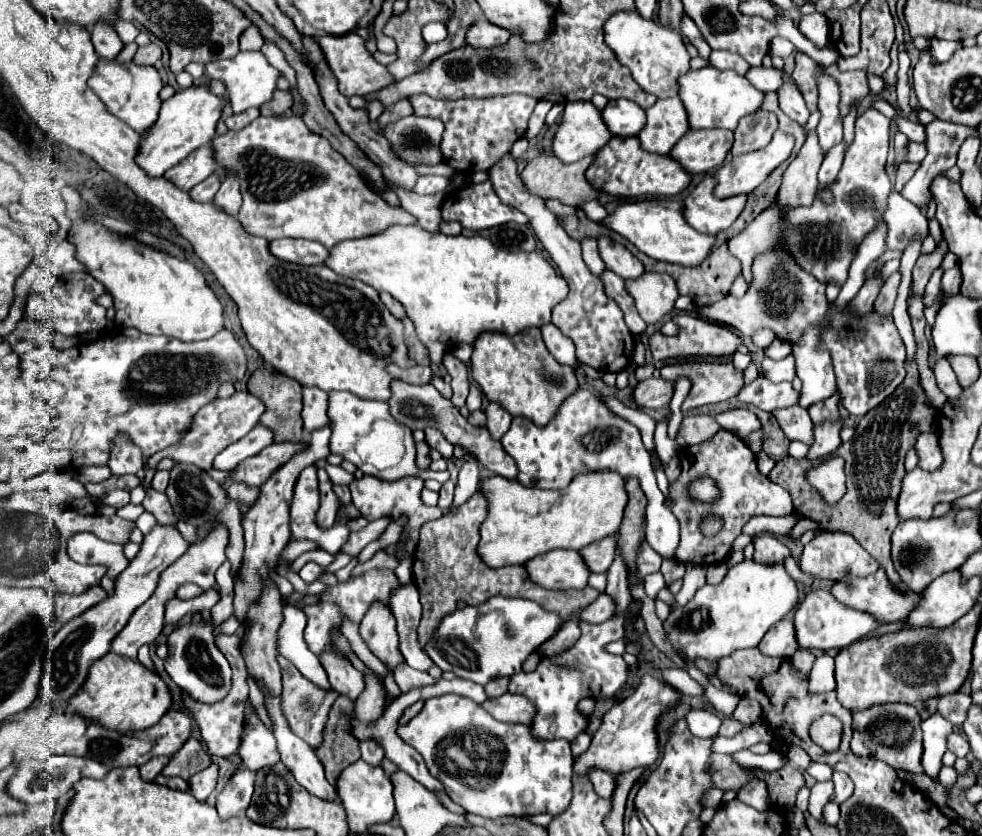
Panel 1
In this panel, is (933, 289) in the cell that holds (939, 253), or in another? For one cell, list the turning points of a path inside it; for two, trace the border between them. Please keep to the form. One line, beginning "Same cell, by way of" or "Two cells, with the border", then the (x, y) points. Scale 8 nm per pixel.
Two cells, with the border (923, 297), (923, 295), (925, 294), (927, 283), (929, 282), (929, 279), (931, 278), (933, 271), (935, 271), (935, 269), (940, 268)

